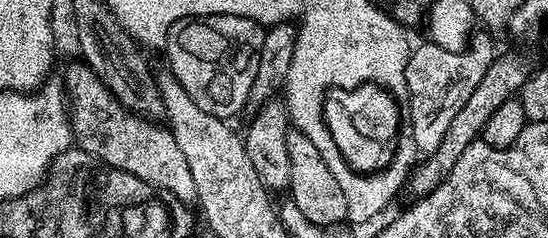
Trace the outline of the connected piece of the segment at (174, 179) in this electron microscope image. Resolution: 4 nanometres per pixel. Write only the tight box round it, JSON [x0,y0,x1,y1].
[65,60,196,204]

